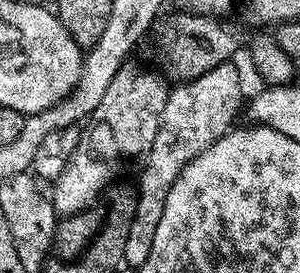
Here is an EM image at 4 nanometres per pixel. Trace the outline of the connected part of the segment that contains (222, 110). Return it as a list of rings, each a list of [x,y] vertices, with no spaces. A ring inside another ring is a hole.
[[[231,63],[216,65],[211,71],[199,75],[199,79],[186,81],[176,87],[177,90],[174,88],[170,92],[167,103],[159,117],[159,127],[155,131],[155,143],[151,143],[151,151],[143,158],[143,164],[140,166],[140,169],[142,168],[141,191],[139,190],[141,198],[137,203],[136,216],[141,219],[146,217],[149,223],[156,222],[157,218],[161,216],[161,206],[165,203],[165,197],[186,165],[193,161],[206,147],[213,145],[218,138],[234,128],[236,121],[233,120],[236,119],[237,112],[240,109],[242,112],[243,109],[243,98],[239,91],[239,75]]]

